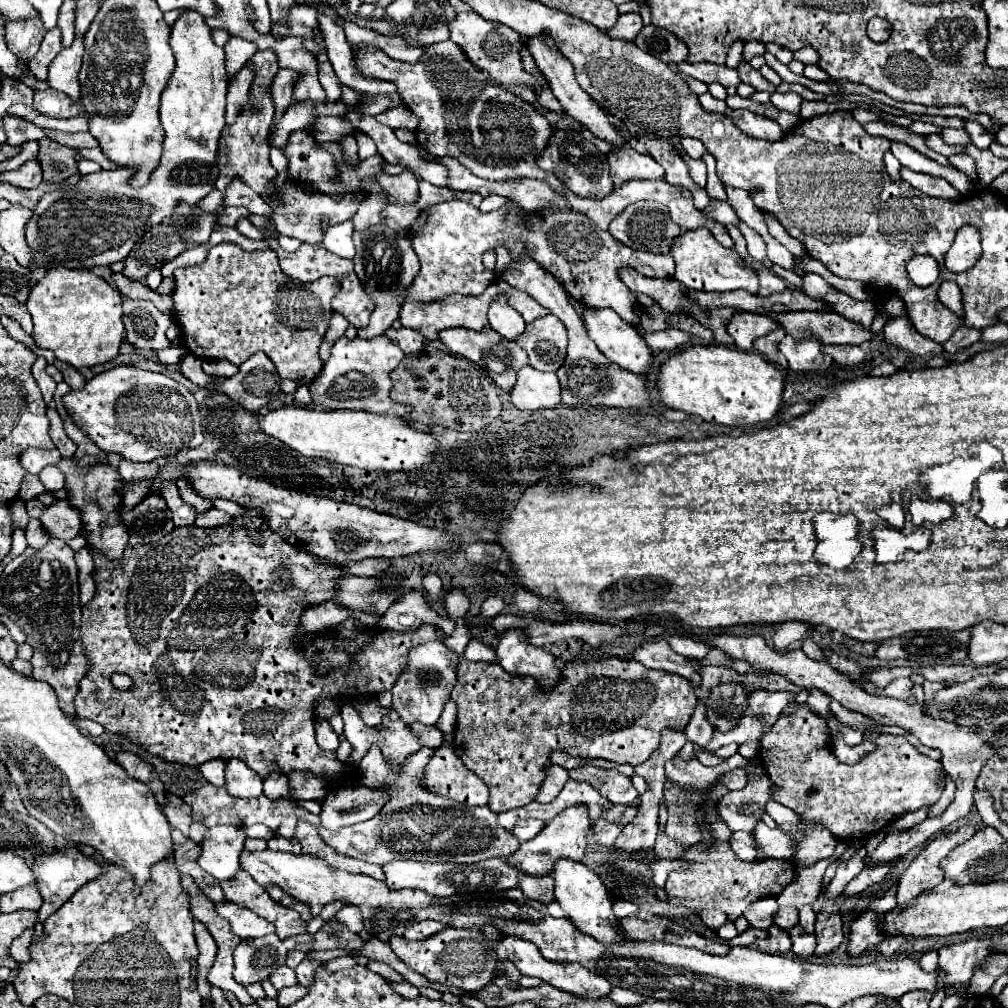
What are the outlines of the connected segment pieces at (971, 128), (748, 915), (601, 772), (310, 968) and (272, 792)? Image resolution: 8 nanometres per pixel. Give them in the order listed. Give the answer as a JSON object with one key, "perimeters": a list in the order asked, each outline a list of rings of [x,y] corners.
{"perimeters":[[[[968,121],[966,131],[970,133],[972,143],[974,143],[976,147],[990,147],[990,143],[994,141],[994,133],[988,131],[988,129],[984,129],[978,121]]],[[[764,897],[754,901],[746,911],[744,911],[744,919],[752,925],[752,927],[762,927],[768,929],[772,925],[772,911],[778,907],[774,897]]],[[[582,765],[576,769],[568,769],[568,775],[570,779],[590,783],[612,803],[632,803],[632,799],[638,797],[638,791],[634,791],[630,777],[618,773],[616,769],[598,769],[592,765]]],[[[304,959],[295,969],[298,983],[302,986],[309,988],[314,981],[314,974],[315,974],[316,968],[318,968],[322,964],[323,963],[318,961],[310,961],[310,960]]],[[[272,773],[272,775],[268,775],[268,779],[264,779],[264,795],[270,797],[270,799],[278,799],[278,797],[290,797],[290,799],[294,799],[294,797],[290,795],[286,783],[288,783],[288,781],[286,781],[286,777],[284,777],[282,773]]]]}

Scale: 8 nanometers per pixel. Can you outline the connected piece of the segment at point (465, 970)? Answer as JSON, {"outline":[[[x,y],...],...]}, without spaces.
{"outline":[[[444,927],[440,933],[432,935],[424,941],[408,941],[404,937],[390,939],[392,951],[414,971],[424,975],[432,983],[440,985],[454,985],[462,991],[474,993],[494,979],[494,967],[498,963],[494,943],[484,937],[482,927]]]}

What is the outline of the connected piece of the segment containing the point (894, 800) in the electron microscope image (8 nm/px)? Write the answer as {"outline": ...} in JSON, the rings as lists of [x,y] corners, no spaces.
{"outline":[[[788,703],[770,731],[760,737],[758,757],[772,781],[772,799],[794,809],[804,817],[804,821],[822,823],[837,839],[850,838],[850,841],[858,841],[866,839],[872,833],[880,833],[902,813],[916,811],[922,805],[934,805],[940,799],[942,789],[938,789],[936,783],[942,771],[940,761],[934,761],[916,751],[906,737],[882,733],[876,739],[876,751],[864,755],[856,765],[844,765],[832,753],[828,735],[830,729],[826,725],[826,719],[820,717],[820,713],[812,711],[808,703]]]}

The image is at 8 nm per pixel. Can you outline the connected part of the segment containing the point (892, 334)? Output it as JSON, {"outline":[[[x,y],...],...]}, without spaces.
{"outline":[[[892,317],[890,323],[884,325],[884,341],[912,355],[940,355],[942,353],[942,345],[922,337],[912,327],[908,317]]]}

